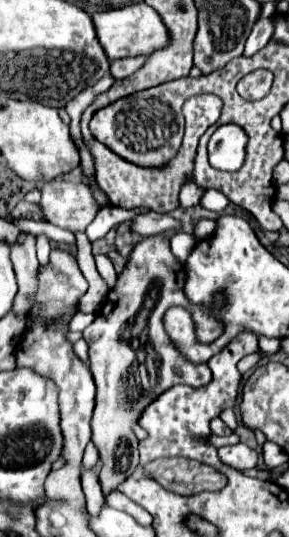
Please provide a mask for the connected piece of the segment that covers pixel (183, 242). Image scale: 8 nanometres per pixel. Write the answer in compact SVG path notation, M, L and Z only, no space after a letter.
M179 231L171 237L171 251L175 253L175 257L181 257L181 261L185 261L189 257L193 245L195 245L195 237L185 231Z

